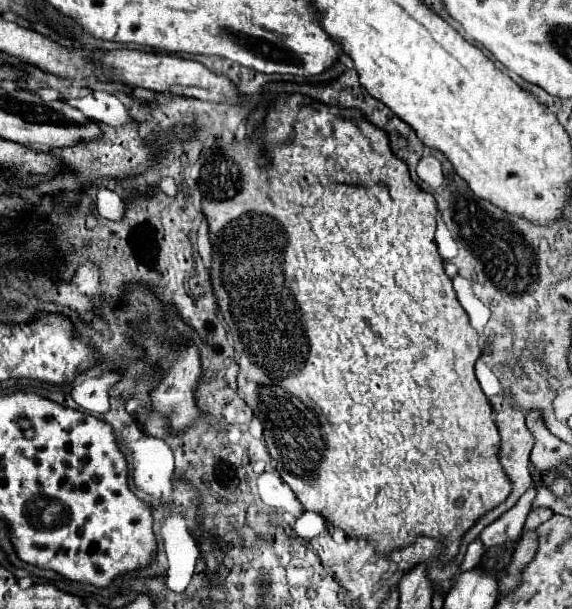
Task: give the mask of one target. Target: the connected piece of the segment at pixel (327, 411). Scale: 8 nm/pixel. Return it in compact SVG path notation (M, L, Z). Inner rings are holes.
M302 94L280 96L278 104L266 118L266 124L260 128L256 142L230 140L230 146L224 150L212 148L206 154L200 172L200 192L202 210L208 216L210 226L214 260L212 284L224 320L232 330L234 348L240 356L238 388L264 426L266 446L282 480L292 488L304 510L324 516L330 526L340 528L348 538L364 538L376 552L400 550L414 544L418 536L430 536L448 544L442 562L448 564L454 560L462 536L486 512L508 498L512 482L498 460L500 434L492 420L492 406L474 374L474 364L482 354L480 336L470 326L468 314L456 298L452 280L444 274L444 260L440 258L434 240L438 212L436 200L412 182L408 166L394 156L386 134L376 126L370 126L358 110L342 110L322 102L310 102L310 98ZM262 148L270 158L268 168L258 166Z

